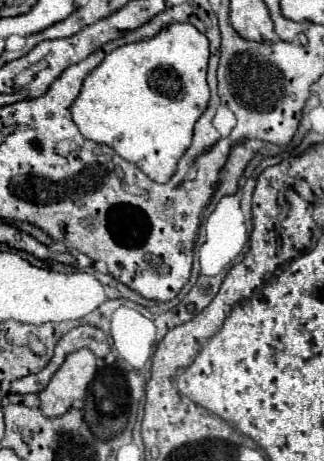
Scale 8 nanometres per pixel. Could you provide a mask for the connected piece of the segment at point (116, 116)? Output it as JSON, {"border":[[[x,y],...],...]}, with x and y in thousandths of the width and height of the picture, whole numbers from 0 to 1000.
{"border":[[[531,48],[519,52],[519,61],[506,61],[506,69],[488,69],[463,87],[383,95],[346,108],[259,169],[253,195],[222,221],[222,256],[235,273],[247,278],[259,299],[340,317],[383,347],[426,356],[469,390],[512,395],[537,377],[549,347],[586,317],[599,265],[636,239],[648,213],[636,182],[642,117],[636,78],[580,48]]]}

